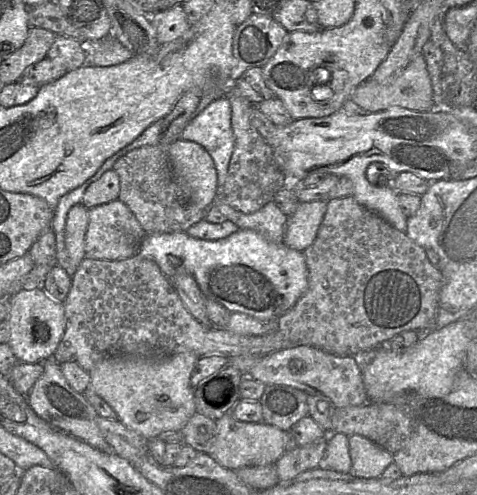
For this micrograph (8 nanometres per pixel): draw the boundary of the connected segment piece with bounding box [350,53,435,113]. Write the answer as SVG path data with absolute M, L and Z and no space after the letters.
M423 54L417 55L394 82L380 84L370 78L354 90L350 99L368 113L379 112L392 107L403 107L422 112L434 111L433 85Z

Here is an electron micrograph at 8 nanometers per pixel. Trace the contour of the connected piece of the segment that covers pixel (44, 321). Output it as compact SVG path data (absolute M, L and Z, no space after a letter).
M43 288L20 290L9 301L9 314L5 320L9 327L7 344L19 362L35 363L53 359L65 330L64 304L52 299Z

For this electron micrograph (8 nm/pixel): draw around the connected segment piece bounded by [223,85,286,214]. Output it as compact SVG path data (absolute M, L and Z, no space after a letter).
M234 85L225 96L231 103L235 146L223 186L223 201L242 213L251 214L273 201L276 194L285 189L286 177L272 147L251 123L251 111L255 105L238 94Z

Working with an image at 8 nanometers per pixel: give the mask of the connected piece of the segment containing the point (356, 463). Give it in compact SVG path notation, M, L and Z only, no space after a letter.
M356 434L349 436L349 453L352 462L350 473L359 478L378 479L393 463L393 454Z

